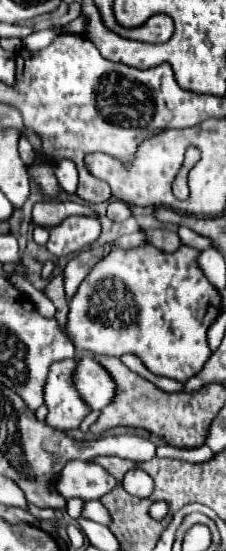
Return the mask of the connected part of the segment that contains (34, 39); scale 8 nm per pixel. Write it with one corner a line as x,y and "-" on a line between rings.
43,29
43,31
31,33
31,35
23,41
23,45
25,45
25,49
29,49
29,51
39,51
39,49
43,49
45,45
53,43
55,37
57,37
57,31
53,31
53,29

